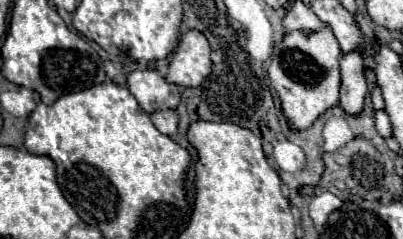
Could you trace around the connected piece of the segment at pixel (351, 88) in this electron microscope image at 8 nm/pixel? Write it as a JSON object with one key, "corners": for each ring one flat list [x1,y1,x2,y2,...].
{"corners":[[358,52,344,54,340,60,342,70,342,88,338,106,348,116,358,116,364,110,364,98,368,94,368,86,364,80,364,58]]}

